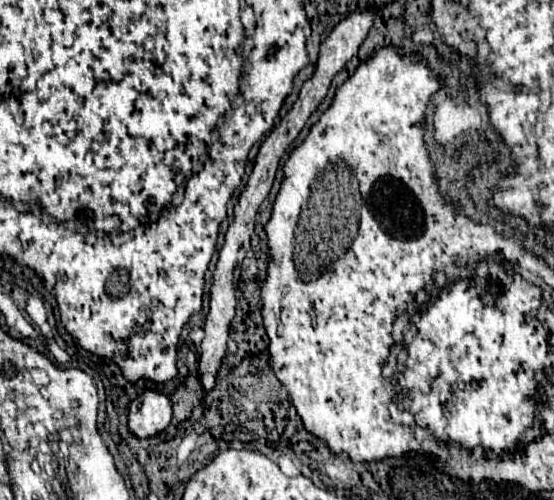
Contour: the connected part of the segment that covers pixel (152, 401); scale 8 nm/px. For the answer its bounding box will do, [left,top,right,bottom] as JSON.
[128,389,172,437]

